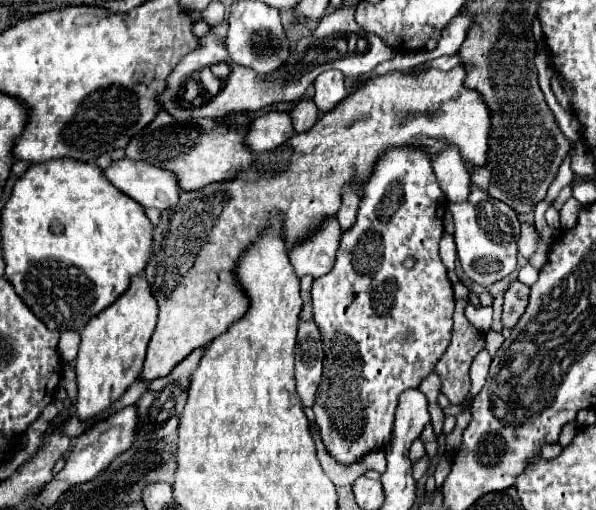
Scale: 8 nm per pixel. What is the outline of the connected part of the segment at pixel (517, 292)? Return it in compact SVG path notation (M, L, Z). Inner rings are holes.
M514 280L506 294L504 294L504 310L502 310L502 326L504 328L514 328L520 316L524 314L530 298L530 288L518 280Z

